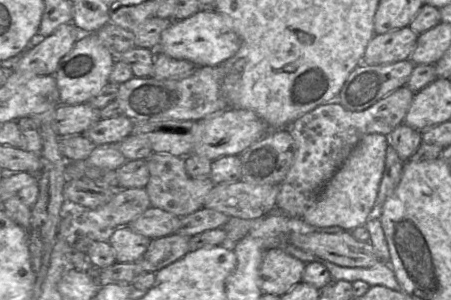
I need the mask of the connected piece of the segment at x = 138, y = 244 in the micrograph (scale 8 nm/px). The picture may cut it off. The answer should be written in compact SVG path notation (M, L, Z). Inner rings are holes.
M130 225L118 227L105 235L115 252L116 262L137 262L147 251L151 239L139 234Z

